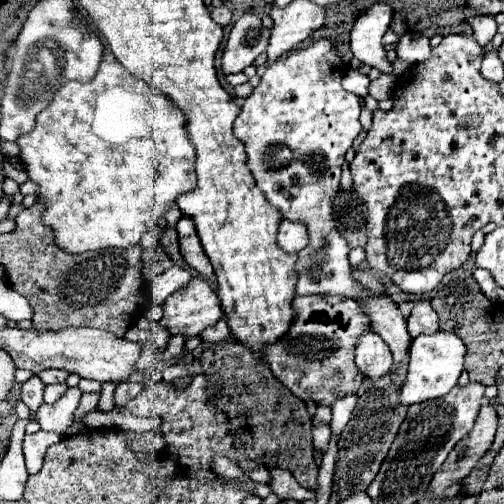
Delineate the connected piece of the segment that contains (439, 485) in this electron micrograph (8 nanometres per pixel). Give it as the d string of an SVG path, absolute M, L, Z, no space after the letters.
M492 404L482 406L472 432L468 432L468 436L464 436L464 440L456 444L456 448L448 454L448 460L440 466L440 472L436 472L436 476L432 478L430 484L432 498L440 496L446 488L450 488L452 484L460 482L470 474L476 462L488 452L494 440L496 424L498 424L498 416L494 406Z

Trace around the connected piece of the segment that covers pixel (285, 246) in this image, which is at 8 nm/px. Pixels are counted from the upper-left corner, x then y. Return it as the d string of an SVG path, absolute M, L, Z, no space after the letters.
M282 220L278 230L278 244L284 252L300 252L308 246L308 230L302 222Z

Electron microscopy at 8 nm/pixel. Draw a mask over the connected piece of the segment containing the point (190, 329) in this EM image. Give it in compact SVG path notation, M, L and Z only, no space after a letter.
M192 278L180 292L164 302L162 326L170 336L194 338L204 328L214 326L222 318L222 308L216 292L204 278Z

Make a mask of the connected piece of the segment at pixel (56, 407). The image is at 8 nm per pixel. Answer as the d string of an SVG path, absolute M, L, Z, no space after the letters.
M68 388L64 392L64 396L56 402L56 404L42 404L42 408L36 414L36 422L40 424L42 430L54 430L60 434L66 434L72 426L72 414L78 408L78 402L82 398L82 390L76 388Z

